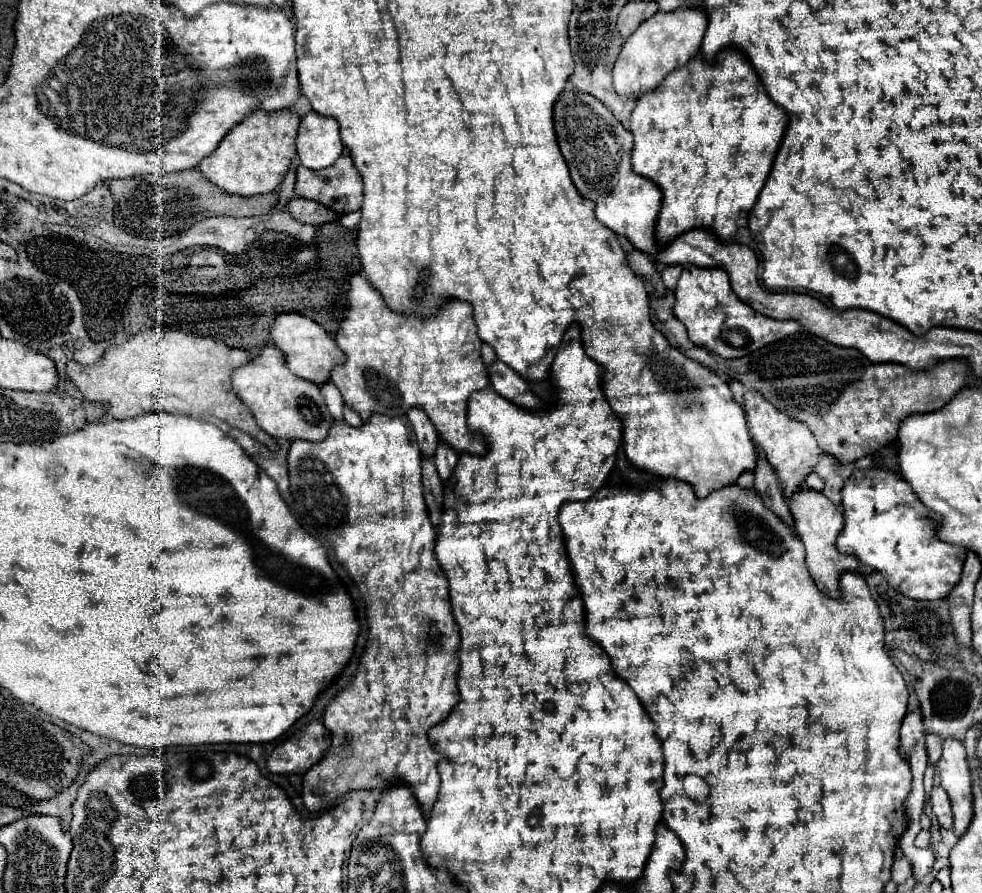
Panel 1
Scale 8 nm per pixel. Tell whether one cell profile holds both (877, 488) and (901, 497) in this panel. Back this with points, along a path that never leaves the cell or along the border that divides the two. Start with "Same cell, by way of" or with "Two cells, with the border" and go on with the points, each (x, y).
Same cell, by way of (899, 498)

